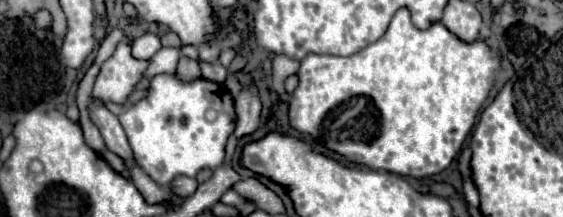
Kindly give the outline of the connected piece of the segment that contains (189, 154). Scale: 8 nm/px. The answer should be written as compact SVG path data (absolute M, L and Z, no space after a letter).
M160 74L152 78L150 92L144 100L134 104L128 112L120 114L120 124L128 136L136 164L158 184L170 188L176 176L196 176L202 168L218 168L224 162L228 136L236 128L234 100L224 84L214 84L208 80L194 80L190 84L180 82L176 76Z

